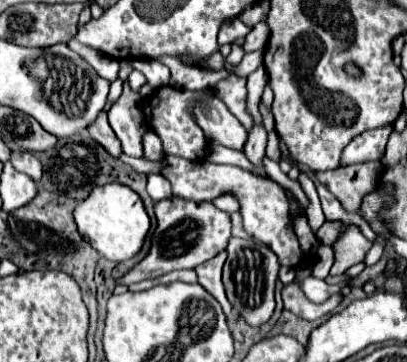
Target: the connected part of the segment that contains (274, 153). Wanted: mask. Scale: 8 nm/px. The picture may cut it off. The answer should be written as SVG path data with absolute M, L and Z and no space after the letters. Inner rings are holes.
M269 133L269 143L267 143L267 157L273 161L281 161L281 151L279 151L279 141L275 137L275 133Z

